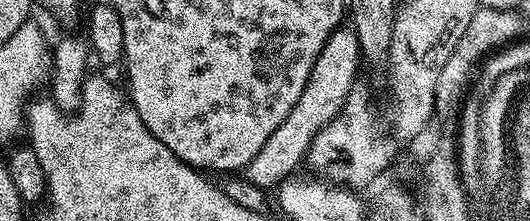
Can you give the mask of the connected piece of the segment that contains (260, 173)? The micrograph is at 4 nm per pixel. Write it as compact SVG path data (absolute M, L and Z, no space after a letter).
M344 24L336 28L334 34L327 39L322 53L314 62L314 70L310 70L310 78L306 78L306 86L294 102L294 110L286 114L286 122L266 138L266 146L254 154L254 158L242 169L242 176L265 190L275 189L289 176L297 171L299 164L305 163L310 146L319 132L344 108L346 98L352 89L357 87L356 75L362 69L362 53L358 46L358 36L351 25Z

